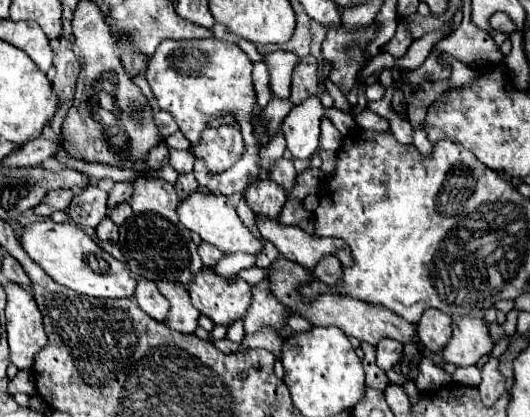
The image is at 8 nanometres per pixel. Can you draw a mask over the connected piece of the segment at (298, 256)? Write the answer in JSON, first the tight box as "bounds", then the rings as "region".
{"bounds":[256,214,346,268],"region":[[[256,214],[256,226],[264,240],[270,240],[284,258],[304,266],[314,268],[324,254],[334,254],[336,248],[346,246],[340,238],[318,238],[304,232],[300,226],[280,224],[276,218],[266,218]]]}

